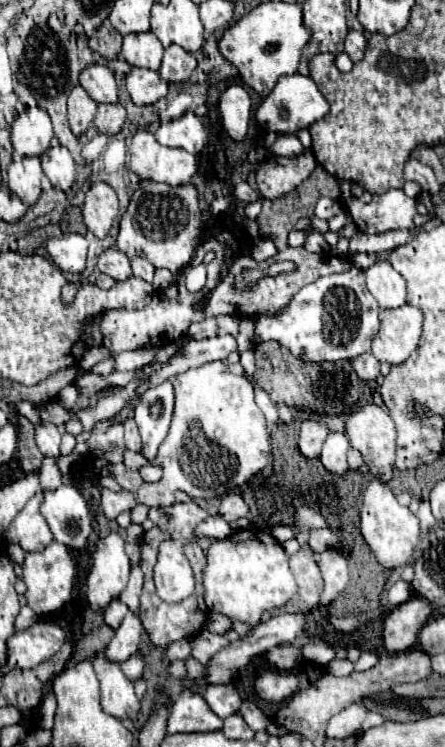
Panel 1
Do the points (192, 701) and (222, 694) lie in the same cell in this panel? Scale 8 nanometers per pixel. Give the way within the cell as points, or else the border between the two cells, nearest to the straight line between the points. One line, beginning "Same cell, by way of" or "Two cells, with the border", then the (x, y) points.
Two cells, with the border (201, 691), (203, 697), (205, 698), (205, 701), (207, 701), (207, 703), (209, 704), (209, 707), (221, 719), (224, 720)

